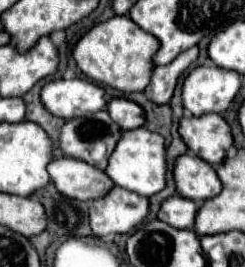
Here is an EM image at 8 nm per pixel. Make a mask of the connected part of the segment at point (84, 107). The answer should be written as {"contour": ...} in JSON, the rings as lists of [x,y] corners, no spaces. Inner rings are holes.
{"contour":[[[82,78],[52,80],[42,88],[42,104],[54,116],[70,120],[90,112],[104,110],[104,94],[104,88]]]}

